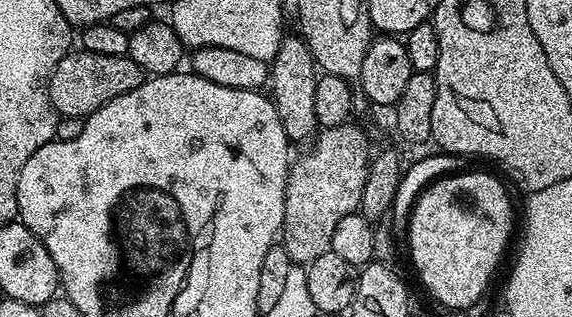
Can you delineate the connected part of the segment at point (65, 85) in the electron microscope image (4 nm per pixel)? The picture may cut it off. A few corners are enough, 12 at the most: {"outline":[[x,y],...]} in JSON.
{"outline":[[72,51],[47,84],[60,118],[85,119],[141,87],[128,55]]}

